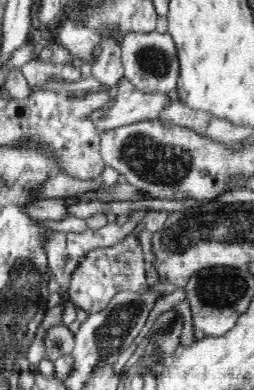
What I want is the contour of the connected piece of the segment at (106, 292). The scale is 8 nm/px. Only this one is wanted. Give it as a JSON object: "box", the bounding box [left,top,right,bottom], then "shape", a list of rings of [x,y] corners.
{"box":[68,233,149,314],"shape":[[[130,233],[114,246],[90,250],[87,255],[81,258],[80,264],[71,274],[68,294],[70,301],[78,308],[89,314],[96,313],[105,309],[119,292],[138,293],[149,289],[146,280],[141,241],[139,241],[137,235]]]}

